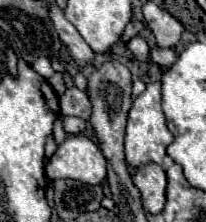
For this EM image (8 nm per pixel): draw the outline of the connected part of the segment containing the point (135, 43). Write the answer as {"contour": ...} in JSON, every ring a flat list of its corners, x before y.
{"contour":[[137,36,131,38,131,40,129,40,129,48,133,50,133,54,135,54,137,58,149,62,149,52,145,50,145,40,143,40,143,38,137,38]]}

